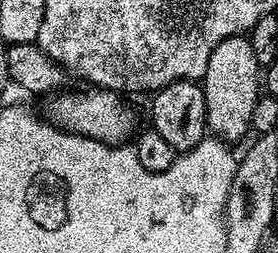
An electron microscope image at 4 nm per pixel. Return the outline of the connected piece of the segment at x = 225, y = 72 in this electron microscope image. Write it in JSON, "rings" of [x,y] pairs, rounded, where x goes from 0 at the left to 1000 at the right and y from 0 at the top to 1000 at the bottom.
{"rings":[[[885,134],[824,146],[766,194],[766,225],[752,225],[723,340],[748,522],[820,573],[845,573],[856,549],[896,534],[910,415],[924,415],[939,372],[939,269],[924,225],[910,225],[910,178]]]}

